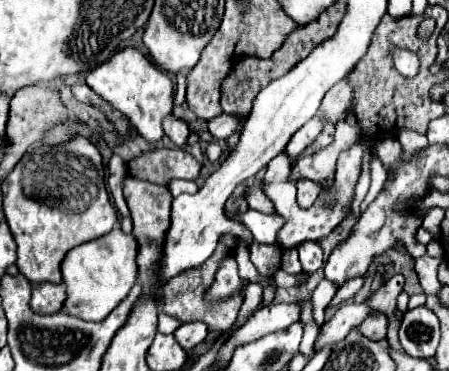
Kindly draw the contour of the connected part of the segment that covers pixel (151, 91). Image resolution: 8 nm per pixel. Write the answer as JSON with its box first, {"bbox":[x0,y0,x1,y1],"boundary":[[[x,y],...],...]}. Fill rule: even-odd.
{"bbox":[86,48,174,142],"boundary":[[[124,48],[116,52],[110,60],[100,64],[96,70],[88,72],[86,84],[112,108],[122,112],[136,128],[140,128],[140,136],[154,142],[164,136],[162,132],[162,118],[172,112],[172,98],[174,98],[174,86],[172,80],[156,68],[140,50],[136,48]]]}

